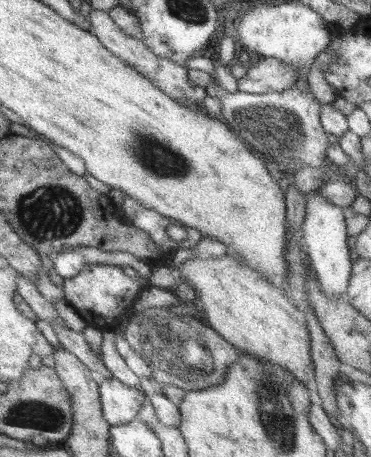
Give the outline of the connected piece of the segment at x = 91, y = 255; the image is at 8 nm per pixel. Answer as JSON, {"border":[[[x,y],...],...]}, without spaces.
{"border":[[[74,247],[74,251],[60,251],[53,256],[55,272],[64,279],[77,276],[88,264],[107,264],[109,266],[131,266],[141,277],[148,278],[151,266],[126,252],[107,252],[91,247]]]}

